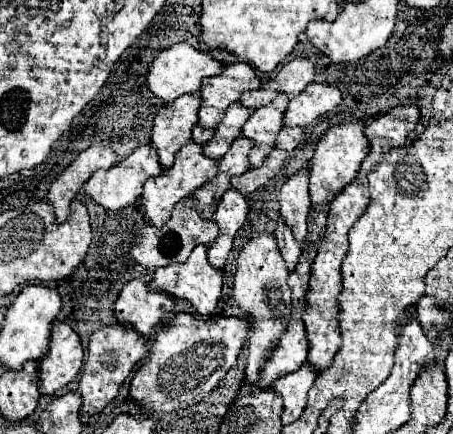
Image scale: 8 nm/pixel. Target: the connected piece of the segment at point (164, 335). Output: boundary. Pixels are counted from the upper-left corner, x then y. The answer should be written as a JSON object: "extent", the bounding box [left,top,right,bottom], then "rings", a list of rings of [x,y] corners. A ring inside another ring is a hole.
{"extent":[131,313,249,413],"rings":[[[177,313],[169,325],[157,331],[149,355],[135,371],[131,379],[131,397],[141,403],[143,413],[191,407],[193,403],[187,403],[187,393],[193,393],[193,379],[205,379],[201,399],[209,395],[227,375],[227,371],[237,363],[247,333],[249,321],[243,317],[215,315],[211,319],[199,319],[191,313]]]}

